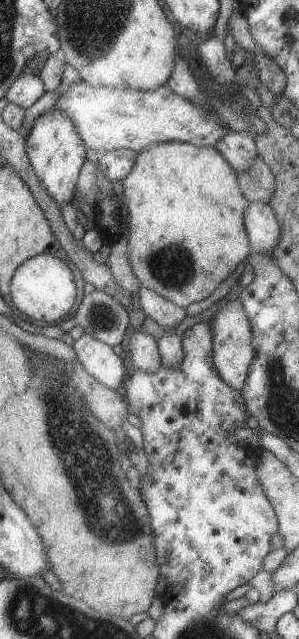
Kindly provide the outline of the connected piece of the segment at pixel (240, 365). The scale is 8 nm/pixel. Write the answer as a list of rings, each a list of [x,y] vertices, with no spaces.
[[[236,297],[236,301],[228,301],[222,305],[222,299],[216,303],[218,311],[214,313],[214,317],[210,319],[210,329],[212,329],[212,363],[214,369],[218,371],[218,375],[222,377],[222,381],[226,385],[230,385],[232,389],[236,389],[238,393],[242,393],[244,385],[246,385],[246,377],[250,373],[250,365],[256,357],[254,351],[254,333],[248,321],[248,315],[242,309],[240,297]]]

